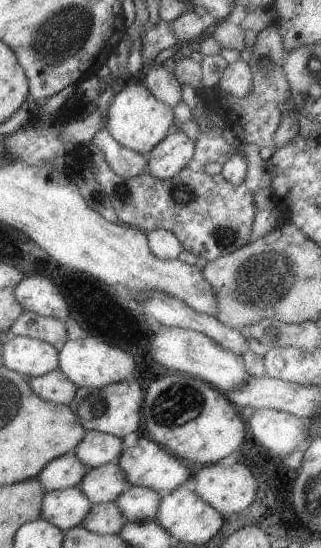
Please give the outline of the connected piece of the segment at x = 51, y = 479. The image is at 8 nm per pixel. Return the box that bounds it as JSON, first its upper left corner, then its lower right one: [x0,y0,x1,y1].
[36,453,88,493]

